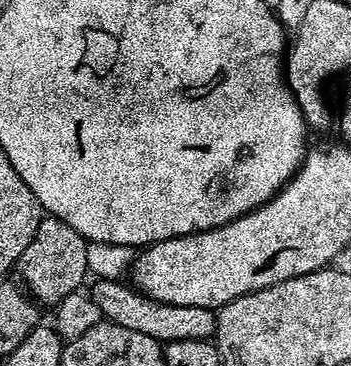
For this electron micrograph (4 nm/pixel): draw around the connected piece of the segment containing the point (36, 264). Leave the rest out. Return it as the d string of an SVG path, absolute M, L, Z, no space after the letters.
M50 216L43 217L41 224L37 224L37 232L33 232L33 240L29 244L29 248L25 248L25 252L21 252L17 263L17 274L19 270L20 276L18 275L18 277L21 279L26 293L34 298L36 303L42 304L44 307L47 305L47 308L54 308L65 296L76 293L82 287L79 285L83 281L86 283L89 278L86 264L87 246L87 239L81 236L81 232L69 228L69 224L65 224L65 220L57 220Z

